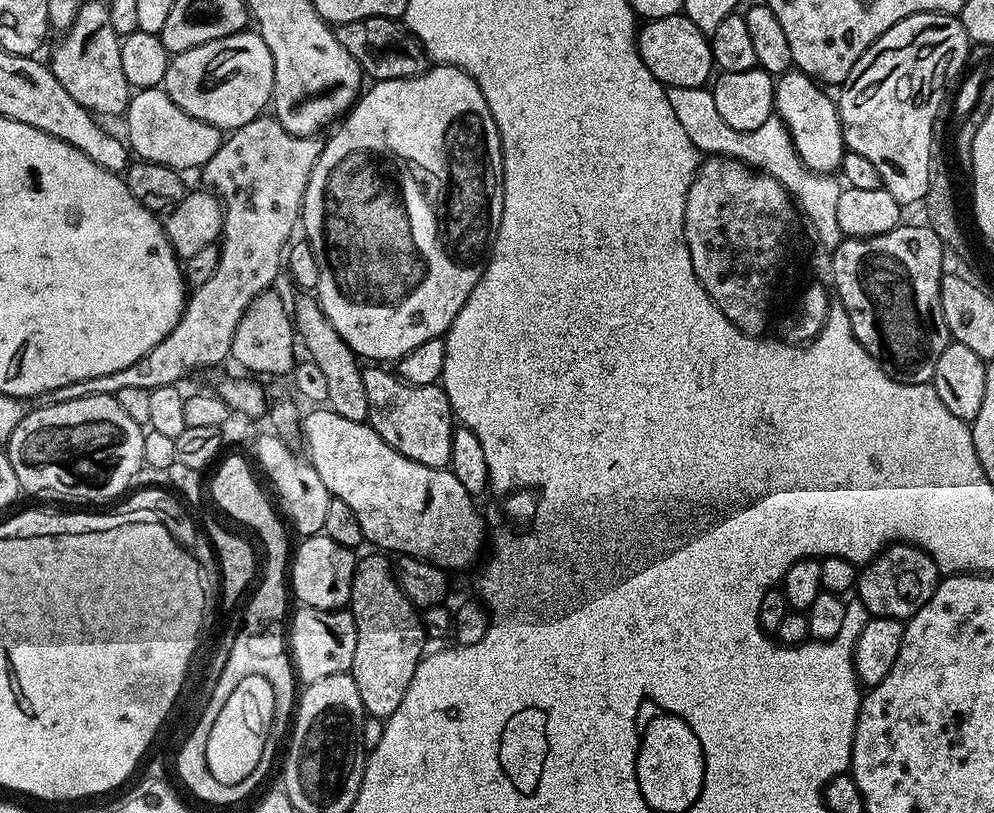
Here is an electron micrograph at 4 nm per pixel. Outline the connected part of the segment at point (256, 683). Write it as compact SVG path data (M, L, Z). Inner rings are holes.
M266 678L244 680L244 684L236 688L236 696L226 698L226 706L219 711L218 718L211 727L206 747L207 765L210 766L211 774L222 784L241 782L242 778L254 770L262 755L276 705L272 690L268 692L270 682L264 684L265 681Z

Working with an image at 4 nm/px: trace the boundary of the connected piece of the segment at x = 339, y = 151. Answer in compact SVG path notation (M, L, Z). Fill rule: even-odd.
M436 64L435 66L429 66L422 74L417 76L398 78L397 80L377 80L371 87L372 89L369 92L367 89L352 105L350 111L343 117L342 123L335 129L337 132L328 141L326 139L323 141L320 157L310 174L310 182L306 186L302 209L302 232L304 228L305 234L308 235L305 236L306 242L318 258L318 286L314 290L314 295L320 304L322 314L326 314L326 318L330 318L330 326L334 326L334 330L338 330L338 334L346 342L346 346L350 346L350 350L355 352L357 357L363 358L365 361L368 359L368 362L388 362L384 360L399 362L403 356L410 354L410 350L414 350L414 346L422 346L422 342L430 342L430 338L435 336L443 337L449 326L454 322L454 318L459 316L460 311L464 309L466 298L470 298L470 294L475 292L476 287L480 285L482 274L490 260L490 249L494 243L494 237L497 235L500 226L502 206L506 202L506 157L500 149L500 135L496 129L494 118L490 114L490 106L486 102L484 92L469 72L464 72L461 68L455 68L449 64Z

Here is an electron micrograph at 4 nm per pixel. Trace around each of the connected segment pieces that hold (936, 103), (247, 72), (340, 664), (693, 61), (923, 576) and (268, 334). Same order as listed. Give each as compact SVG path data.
M919 12L918 14L910 14L910 18L902 18L902 22L898 22L894 26L890 26L890 30L882 33L871 46L862 54L862 58L858 58L858 62L854 62L854 70L848 75L842 87L839 89L840 98L838 96L838 107L840 109L840 125L844 131L844 142L847 151L854 154L862 154L870 163L873 164L874 170L878 170L878 178L881 185L890 194L894 194L901 206L908 206L915 202L923 201L927 192L927 183L929 181L929 161L934 155L932 149L932 134L937 131L935 126L935 116L938 110L945 103L944 87L948 84L951 76L956 76L964 68L964 63L968 60L968 47L970 41L964 25L961 24L959 15L951 12Z
M245 30L242 32L235 32L230 34L226 38L218 38L214 42L206 42L202 46L194 46L190 50L185 52L177 52L169 59L168 69L166 70L166 78L162 85L165 92L170 94L170 98L178 106L182 106L182 110L186 114L192 115L196 119L200 119L204 123L213 124L214 127L221 130L235 130L246 126L246 122L255 120L257 116L261 115L269 107L272 99L272 87L274 86L274 62L272 61L272 55L270 50L266 46L266 42L260 36L259 31L256 30Z
M303 606L297 609L290 616L290 659L297 677L305 685L310 685L318 682L318 678L330 678L330 674L351 673L354 646L358 646L358 630L351 611L344 608L318 610Z
M683 14L647 21L637 31L636 49L642 67L650 70L650 74L654 74L654 78L658 78L658 82L668 88L703 88L713 79L714 65L709 37Z
M890 544L869 560L872 561L865 568L859 569L854 592L860 595L861 606L872 618L885 616L907 622L922 610L922 606L926 606L926 602L930 602L936 585L942 579L942 569L915 544Z
M269 290L261 293L260 296L256 296L242 314L242 318L238 322L238 330L234 330L234 342L232 343L230 356L233 361L236 359L245 368L245 370L243 369L245 373L256 374L252 372L258 372L262 376L287 377L297 363L296 348L298 352L298 340L294 335L294 321L286 304L284 308L283 298L275 296L274 293L275 291Z

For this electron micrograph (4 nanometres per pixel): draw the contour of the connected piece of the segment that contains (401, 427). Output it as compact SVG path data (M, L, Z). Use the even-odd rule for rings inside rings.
M368 366L362 371L362 382L366 386L366 406L368 407L367 423L380 435L398 454L410 458L414 462L422 462L422 466L431 468L448 468L450 465L450 442L454 417L452 404L439 383L418 386L401 380L395 371L387 372L384 366Z

